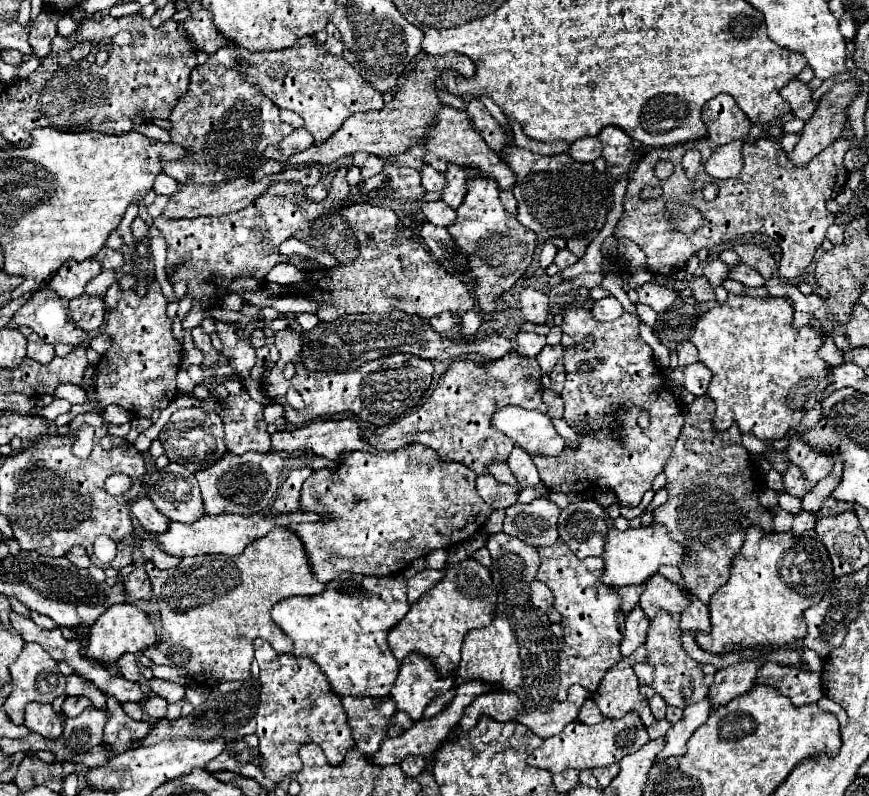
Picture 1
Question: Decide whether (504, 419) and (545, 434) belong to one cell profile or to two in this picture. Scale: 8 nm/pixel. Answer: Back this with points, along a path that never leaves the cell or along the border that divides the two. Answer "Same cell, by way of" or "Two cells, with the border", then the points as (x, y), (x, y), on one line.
Same cell, by way of (539, 423)

